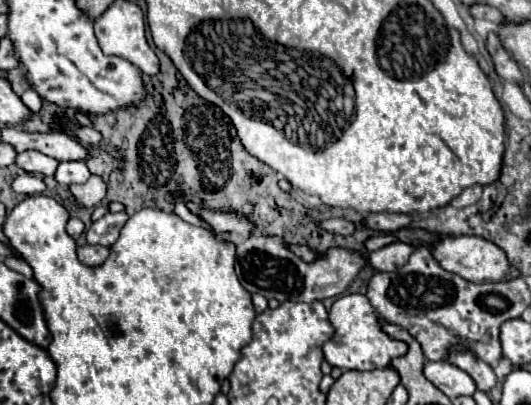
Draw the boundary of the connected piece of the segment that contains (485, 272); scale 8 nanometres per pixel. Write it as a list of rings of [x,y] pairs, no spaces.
[[[440,236],[436,244],[430,246],[434,260],[448,272],[456,272],[470,282],[502,282],[510,268],[506,254],[492,242],[478,236]]]

